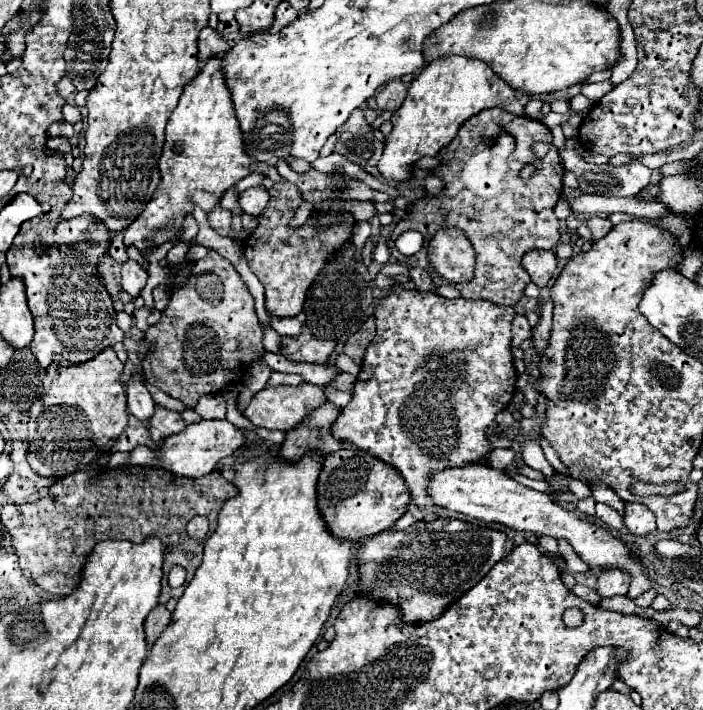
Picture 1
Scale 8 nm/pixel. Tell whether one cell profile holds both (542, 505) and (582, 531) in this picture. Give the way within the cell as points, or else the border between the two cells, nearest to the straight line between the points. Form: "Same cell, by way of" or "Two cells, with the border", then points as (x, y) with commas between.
Same cell, by way of (561, 517)

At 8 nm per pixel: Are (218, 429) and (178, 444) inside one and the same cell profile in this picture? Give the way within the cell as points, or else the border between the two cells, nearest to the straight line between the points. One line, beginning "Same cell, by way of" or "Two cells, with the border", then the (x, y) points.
Same cell, by way of (211, 425)

